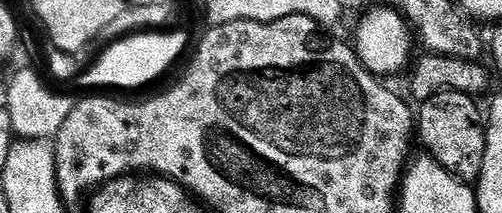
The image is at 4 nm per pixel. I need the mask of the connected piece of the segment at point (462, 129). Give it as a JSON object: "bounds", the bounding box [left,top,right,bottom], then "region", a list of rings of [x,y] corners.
{"bounds":[418,91,486,183],"region":[[[450,91],[434,95],[418,109],[418,141],[425,145],[427,154],[433,157],[447,173],[465,183],[477,180],[484,166],[486,155],[486,117],[478,106],[477,98]]]}

